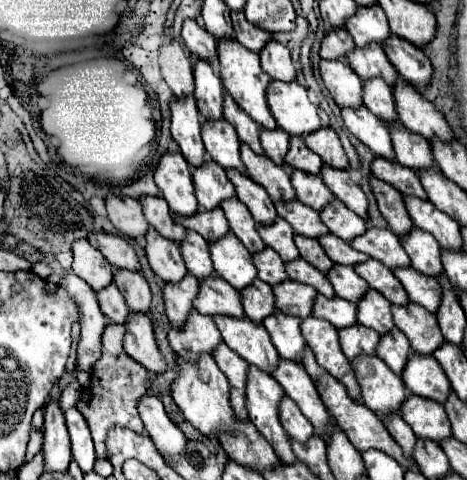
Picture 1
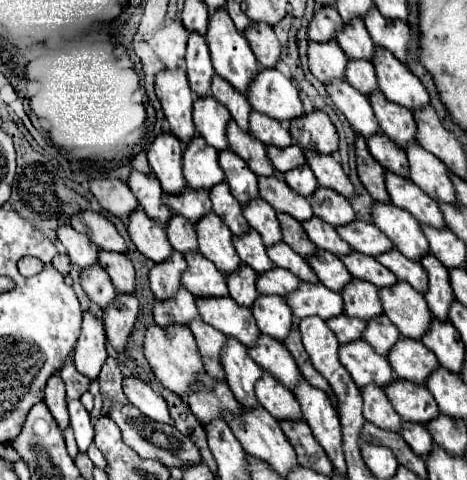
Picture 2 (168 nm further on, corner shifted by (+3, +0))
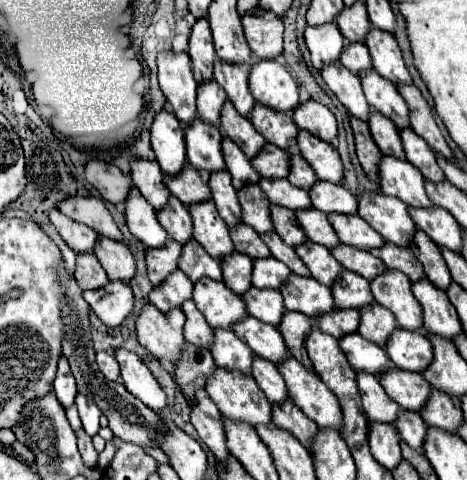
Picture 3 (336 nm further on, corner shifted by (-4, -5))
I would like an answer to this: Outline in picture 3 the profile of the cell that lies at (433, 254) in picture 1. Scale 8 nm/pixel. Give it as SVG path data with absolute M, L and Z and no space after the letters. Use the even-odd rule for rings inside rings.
M363 192L359 196L359 216L395 246L409 248L417 232L409 208L401 200L381 192Z

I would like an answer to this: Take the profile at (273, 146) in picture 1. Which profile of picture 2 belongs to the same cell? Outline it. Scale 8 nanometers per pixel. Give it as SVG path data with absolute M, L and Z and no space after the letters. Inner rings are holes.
M258 111L250 113L250 133L256 139L260 139L264 145L276 145L276 147L292 145L292 137L288 129L280 121Z

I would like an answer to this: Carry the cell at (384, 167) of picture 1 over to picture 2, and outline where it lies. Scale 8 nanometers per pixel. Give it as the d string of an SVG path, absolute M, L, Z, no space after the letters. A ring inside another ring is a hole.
M374 133L372 137L366 139L368 149L372 153L372 157L384 167L390 169L396 175L406 177L408 175L408 159L406 153L402 149L396 149L396 145L392 145L392 141L388 141L388 137L384 137L384 133Z

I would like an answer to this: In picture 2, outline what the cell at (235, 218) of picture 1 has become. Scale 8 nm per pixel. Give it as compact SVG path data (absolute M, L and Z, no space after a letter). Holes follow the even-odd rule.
M222 181L220 185L216 185L216 189L210 189L210 199L212 199L212 205L214 205L212 207L214 213L228 225L228 229L234 235L246 233L250 229L248 227L248 221L242 215L240 203L232 197L226 181Z

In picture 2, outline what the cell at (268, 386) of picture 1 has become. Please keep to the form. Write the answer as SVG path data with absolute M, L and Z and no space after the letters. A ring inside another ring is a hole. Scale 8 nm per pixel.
M226 337L226 345L220 353L220 363L234 397L246 407L258 405L254 383L262 377L262 369L248 357L244 345L240 345L234 337Z

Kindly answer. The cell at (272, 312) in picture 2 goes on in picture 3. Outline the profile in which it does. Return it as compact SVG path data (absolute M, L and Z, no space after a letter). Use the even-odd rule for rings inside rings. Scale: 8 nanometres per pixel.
M251 288L243 296L249 314L255 316L257 320L265 322L265 324L271 324L271 298L275 298L275 302L279 302L279 306L283 306L283 314L285 314L285 304L283 304L281 294L271 294L271 290L255 290L255 288Z

